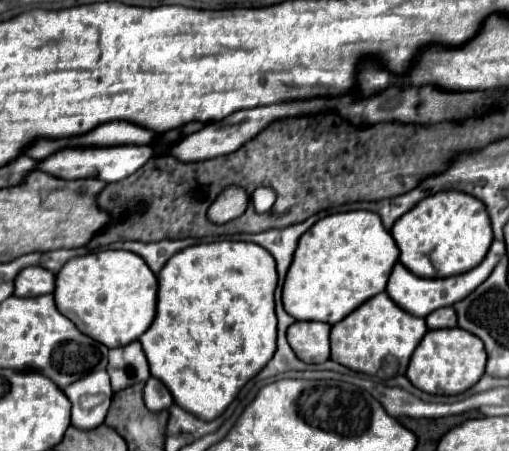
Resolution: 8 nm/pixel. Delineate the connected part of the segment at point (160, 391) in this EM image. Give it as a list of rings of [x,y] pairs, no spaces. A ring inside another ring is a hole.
[[[150,378],[150,380],[146,382],[144,402],[146,402],[146,408],[152,410],[152,412],[168,410],[168,408],[174,404],[170,390],[168,390],[160,380],[156,380],[156,378]]]

